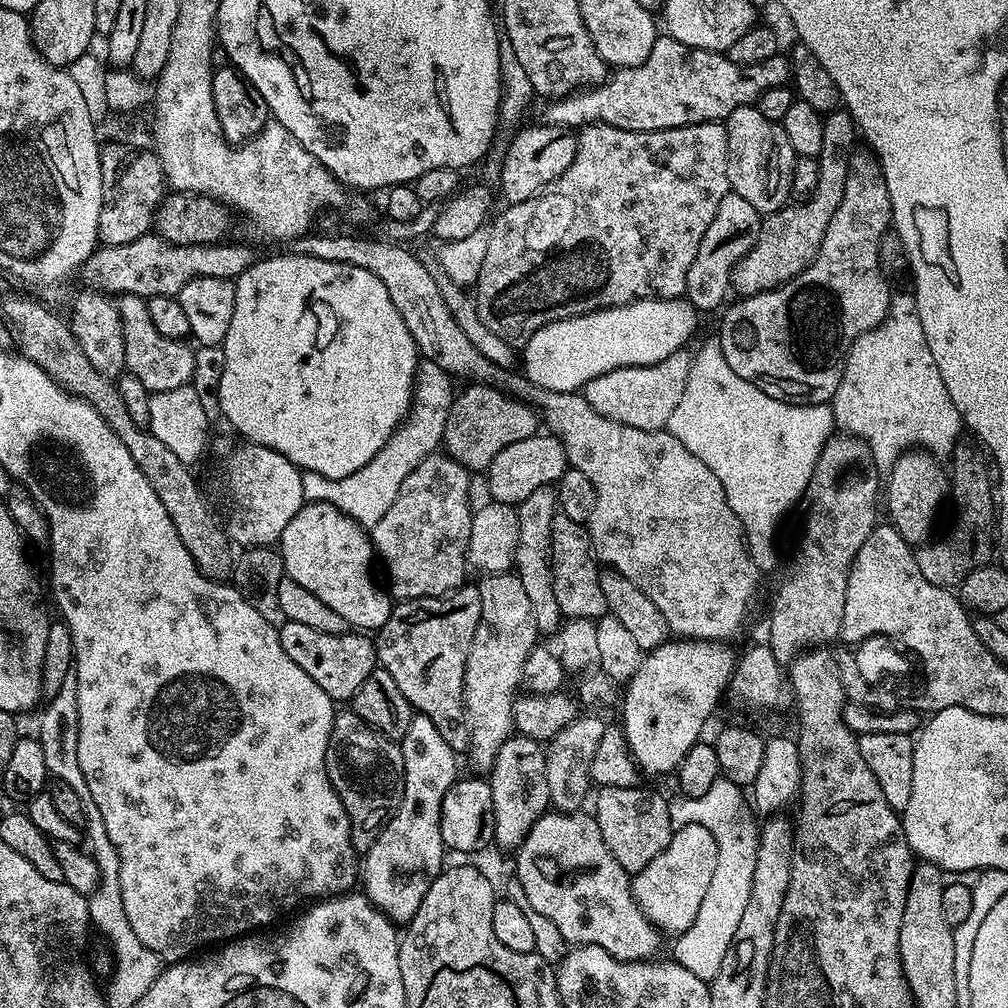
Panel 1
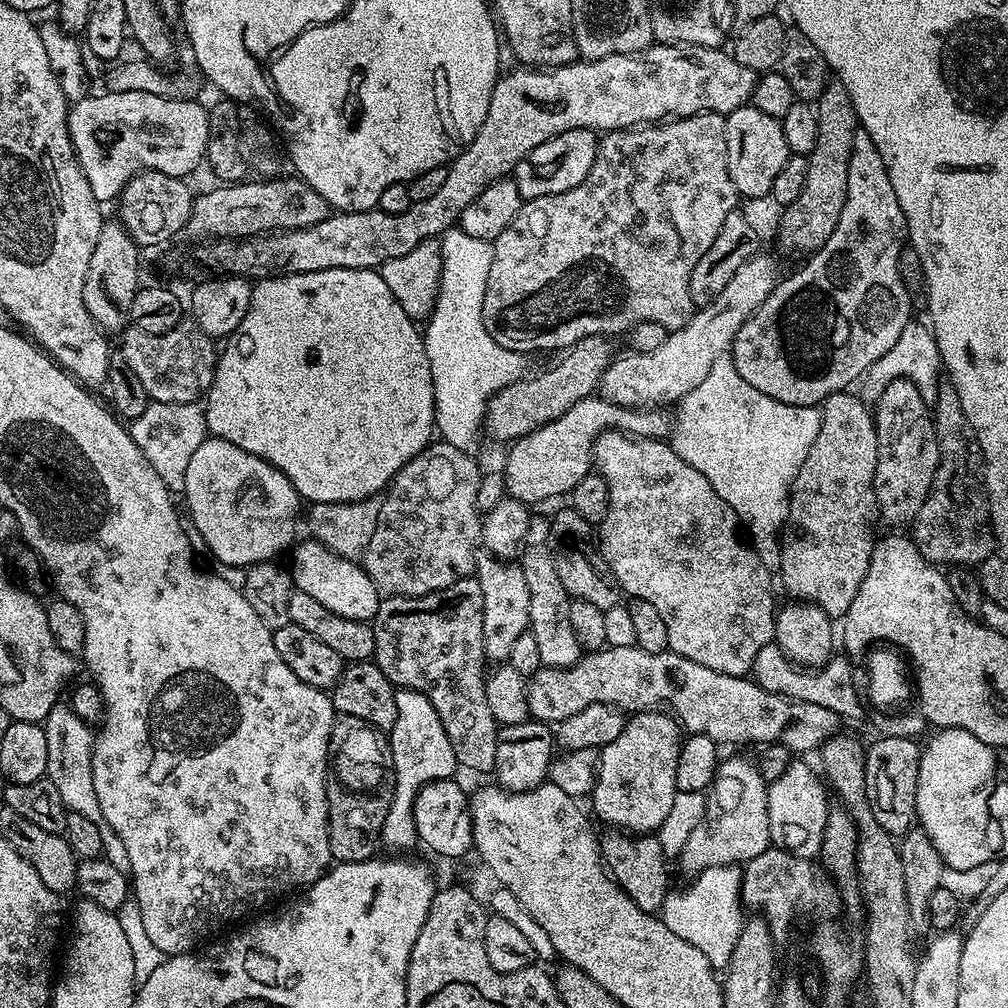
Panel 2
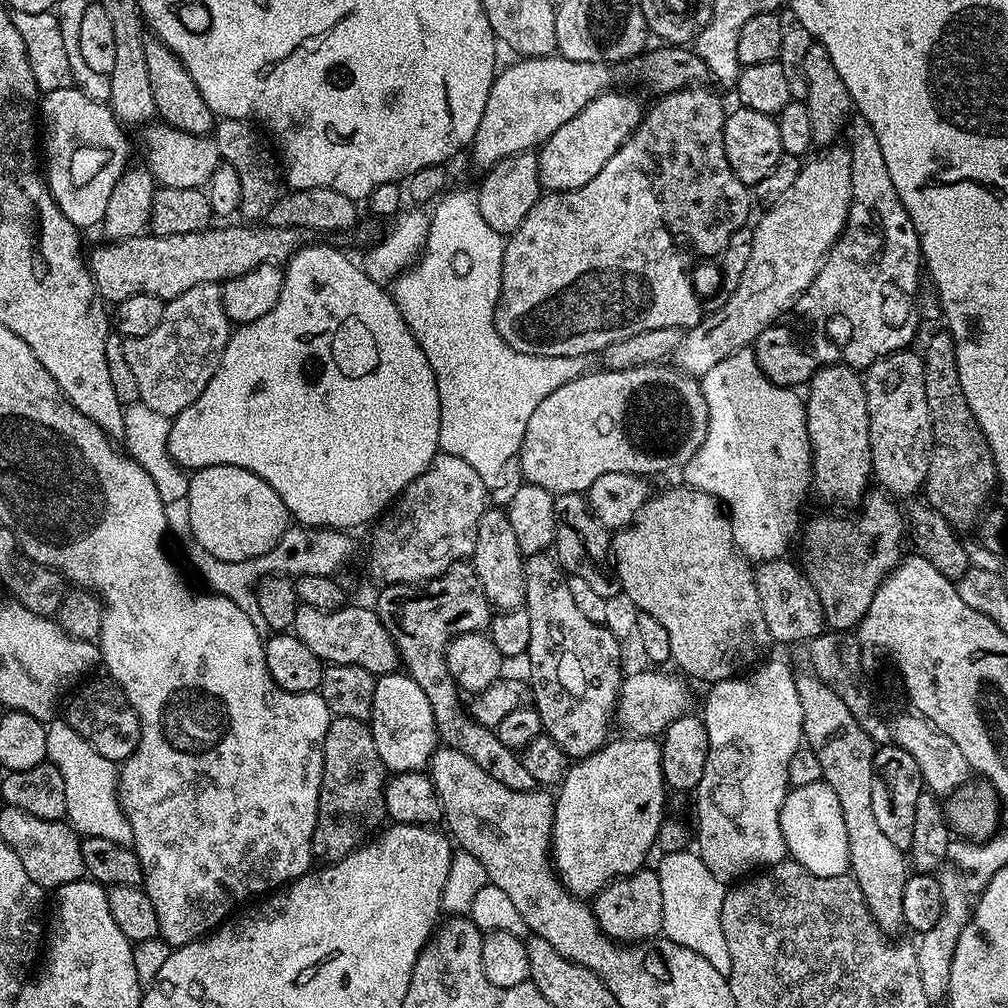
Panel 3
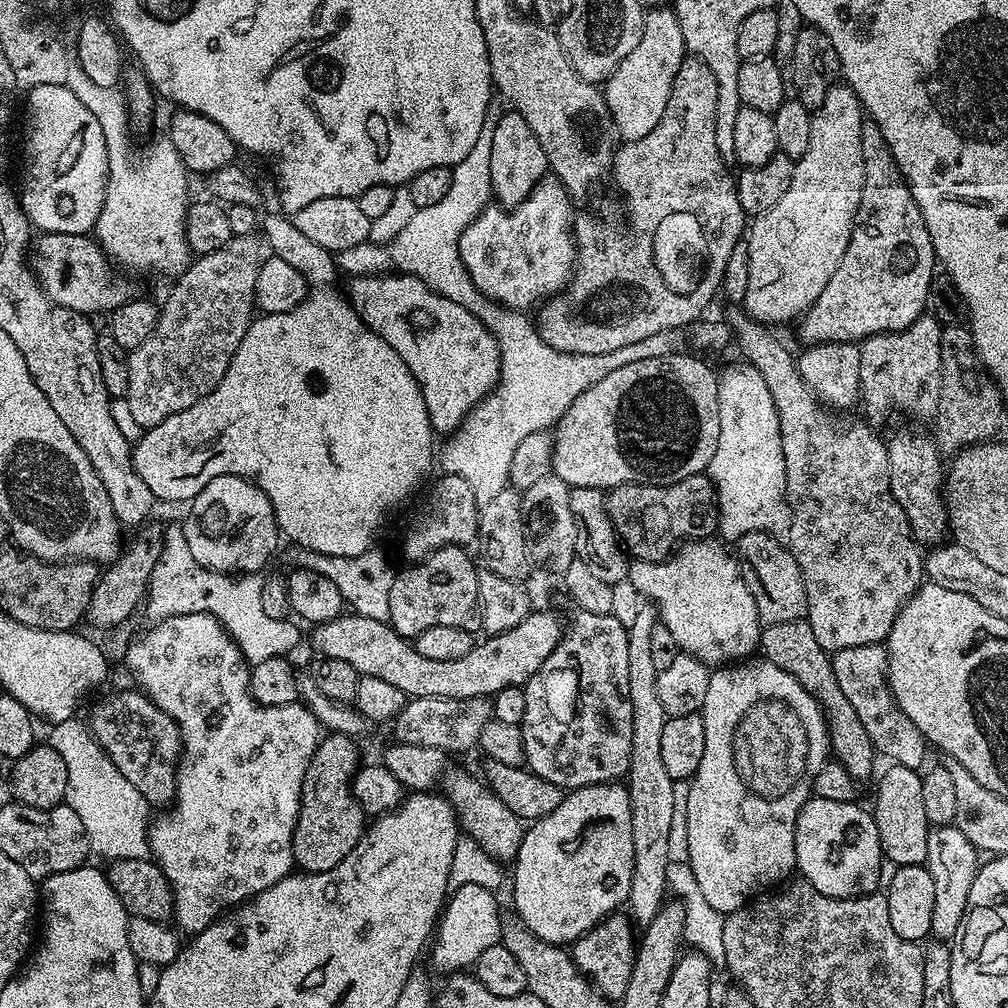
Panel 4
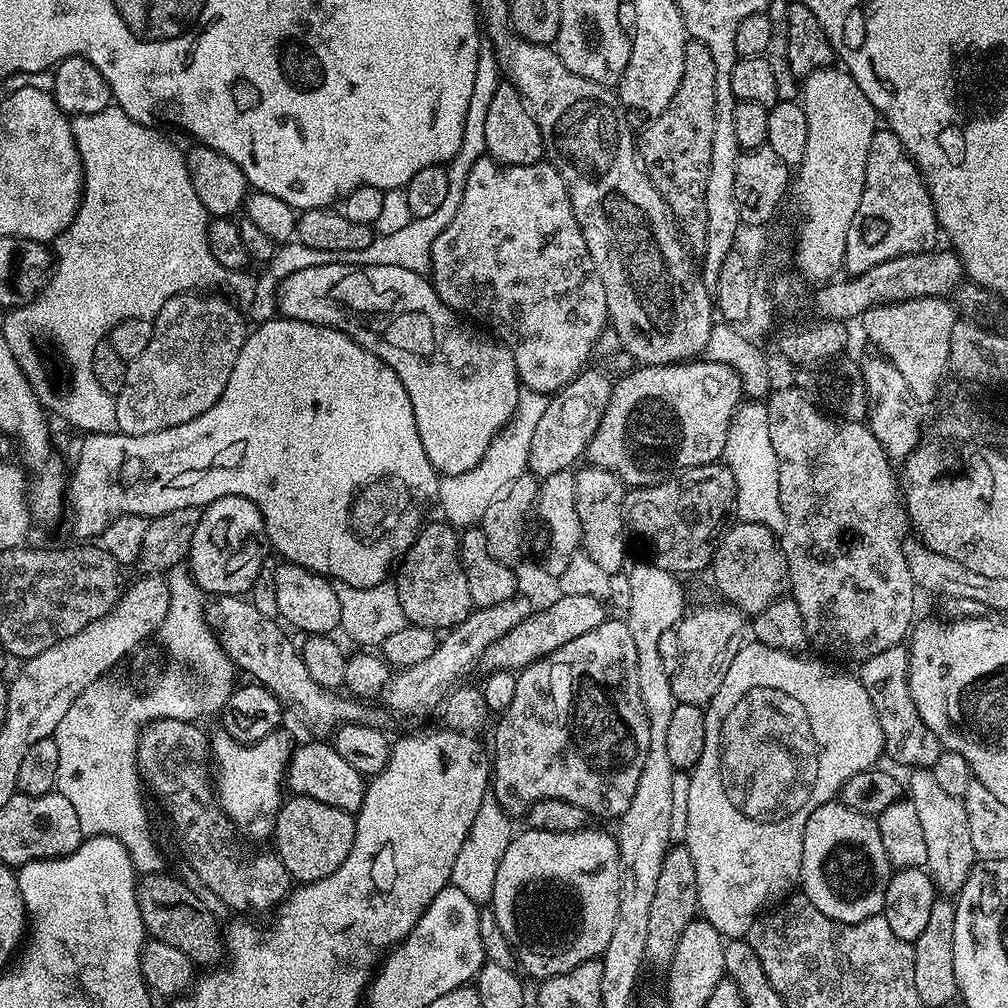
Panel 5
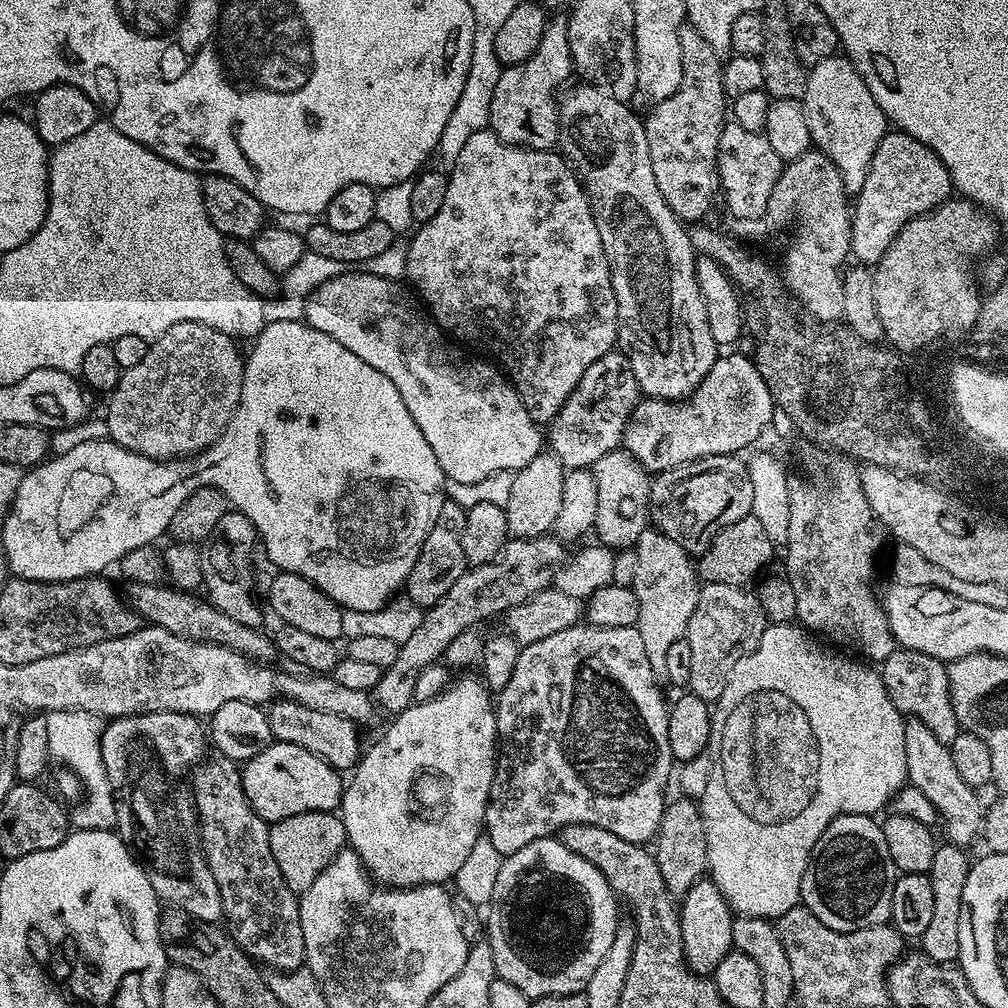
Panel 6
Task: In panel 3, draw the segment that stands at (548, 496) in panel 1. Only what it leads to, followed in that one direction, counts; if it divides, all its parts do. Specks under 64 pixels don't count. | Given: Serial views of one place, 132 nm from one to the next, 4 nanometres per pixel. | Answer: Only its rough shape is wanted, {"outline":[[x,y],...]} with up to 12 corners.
{"outline":[[527,557],[527,675],[565,756],[610,739],[621,641]]}

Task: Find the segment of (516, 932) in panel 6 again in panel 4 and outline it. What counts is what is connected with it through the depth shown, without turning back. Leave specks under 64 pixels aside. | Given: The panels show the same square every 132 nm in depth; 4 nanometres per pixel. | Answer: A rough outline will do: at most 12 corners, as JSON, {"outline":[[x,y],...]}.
{"outline":[[627,787],[571,789],[525,827],[510,904],[575,944],[628,903]]}

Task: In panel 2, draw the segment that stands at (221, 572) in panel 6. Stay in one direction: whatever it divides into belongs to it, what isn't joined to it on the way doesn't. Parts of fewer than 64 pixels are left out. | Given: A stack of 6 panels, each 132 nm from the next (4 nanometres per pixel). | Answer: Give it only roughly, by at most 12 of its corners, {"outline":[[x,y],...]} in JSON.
{"outline":[[209,435],[187,519],[220,566],[275,561],[302,501],[270,462]]}

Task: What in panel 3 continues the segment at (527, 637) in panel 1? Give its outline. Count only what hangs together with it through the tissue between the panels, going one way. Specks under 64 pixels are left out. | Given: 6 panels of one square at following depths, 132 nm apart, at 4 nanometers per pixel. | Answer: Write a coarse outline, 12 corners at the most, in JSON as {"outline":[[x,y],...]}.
{"outline":[[485,507],[470,563],[493,609],[524,607],[507,511]]}

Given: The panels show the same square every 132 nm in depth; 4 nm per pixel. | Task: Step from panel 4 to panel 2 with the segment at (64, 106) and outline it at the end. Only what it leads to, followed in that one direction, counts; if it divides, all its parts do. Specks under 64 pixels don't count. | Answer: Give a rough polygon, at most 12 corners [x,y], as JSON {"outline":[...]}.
{"outline":[[86,95],[68,111],[96,200],[130,177],[186,178],[207,152],[201,101]]}

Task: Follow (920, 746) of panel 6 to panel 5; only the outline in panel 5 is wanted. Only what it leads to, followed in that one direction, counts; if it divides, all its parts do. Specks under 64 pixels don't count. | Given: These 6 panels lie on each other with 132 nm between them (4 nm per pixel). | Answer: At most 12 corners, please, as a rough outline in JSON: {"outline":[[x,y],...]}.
{"outline":[[929,769],[906,792],[937,893],[963,890],[978,863],[963,799]]}

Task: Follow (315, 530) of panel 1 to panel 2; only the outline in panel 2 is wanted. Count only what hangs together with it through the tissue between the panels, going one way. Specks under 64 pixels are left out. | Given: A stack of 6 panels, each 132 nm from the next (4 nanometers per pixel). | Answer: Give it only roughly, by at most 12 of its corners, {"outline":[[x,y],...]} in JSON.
{"outline":[[319,540],[290,552],[295,591],[375,620],[382,593],[357,561]]}

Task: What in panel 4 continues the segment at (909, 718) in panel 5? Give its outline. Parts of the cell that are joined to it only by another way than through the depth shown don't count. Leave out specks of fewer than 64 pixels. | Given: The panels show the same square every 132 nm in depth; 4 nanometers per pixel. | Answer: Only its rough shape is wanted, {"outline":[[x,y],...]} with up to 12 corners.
{"outline":[[883,643],[831,653],[872,747],[923,769],[929,745],[896,744],[900,708]]}

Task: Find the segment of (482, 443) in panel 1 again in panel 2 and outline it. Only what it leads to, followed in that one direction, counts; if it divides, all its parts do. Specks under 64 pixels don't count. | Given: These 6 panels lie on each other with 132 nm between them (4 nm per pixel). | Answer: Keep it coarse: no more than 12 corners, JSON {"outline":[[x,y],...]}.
{"outline":[[590,335],[488,400],[484,432],[514,442],[593,395],[615,357]]}

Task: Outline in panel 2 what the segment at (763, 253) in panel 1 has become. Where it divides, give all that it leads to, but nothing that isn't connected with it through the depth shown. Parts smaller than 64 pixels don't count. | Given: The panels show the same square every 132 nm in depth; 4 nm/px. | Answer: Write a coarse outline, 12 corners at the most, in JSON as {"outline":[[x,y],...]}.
{"outline":[[829,82],[800,200],[780,216],[784,252],[818,251],[846,206],[858,121]]}

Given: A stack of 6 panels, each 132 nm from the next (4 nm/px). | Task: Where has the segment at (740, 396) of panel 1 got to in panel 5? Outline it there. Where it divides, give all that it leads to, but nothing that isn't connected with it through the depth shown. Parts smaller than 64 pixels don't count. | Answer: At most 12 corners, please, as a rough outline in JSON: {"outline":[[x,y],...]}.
{"outline":[[741,403],[723,463],[735,515],[777,534],[786,514],[767,403]]}

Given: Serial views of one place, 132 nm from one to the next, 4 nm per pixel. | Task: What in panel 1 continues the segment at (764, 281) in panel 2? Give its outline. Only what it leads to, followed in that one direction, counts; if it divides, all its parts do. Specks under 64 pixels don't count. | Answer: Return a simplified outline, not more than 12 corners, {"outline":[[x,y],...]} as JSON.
{"outline":[[692,356],[598,374],[582,394],[598,414],[667,429]]}

